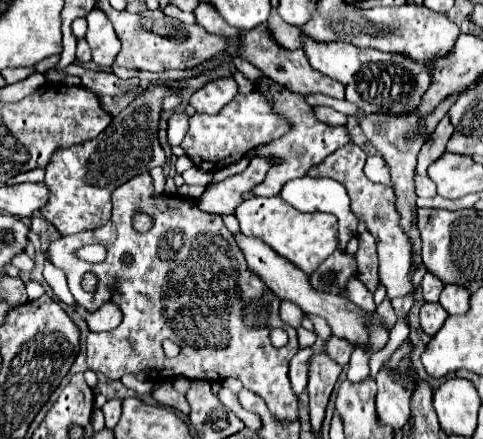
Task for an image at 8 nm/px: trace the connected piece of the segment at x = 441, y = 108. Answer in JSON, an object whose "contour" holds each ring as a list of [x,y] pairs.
{"contour":[[[460,94],[456,96],[446,96],[446,100],[442,100],[442,104],[438,104],[438,108],[426,116],[424,120],[424,126],[418,128],[418,132],[412,132],[414,130],[414,120],[418,120],[418,110],[414,112],[408,112],[408,114],[400,114],[400,116],[394,116],[394,114],[366,114],[362,120],[360,120],[360,126],[366,134],[366,138],[370,140],[370,144],[382,154],[388,170],[390,170],[390,180],[392,180],[392,190],[394,190],[394,196],[396,196],[396,208],[398,208],[398,214],[400,214],[400,224],[402,224],[402,230],[406,230],[406,236],[410,238],[410,244],[412,244],[412,272],[420,266],[420,232],[418,232],[418,226],[416,226],[416,194],[414,194],[414,172],[416,172],[416,154],[420,152],[422,144],[424,144],[424,138],[422,132],[434,132],[438,122],[448,114],[448,110],[452,108],[452,104],[458,100]]]}

